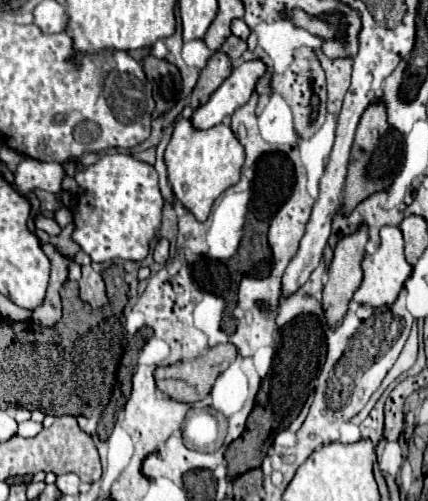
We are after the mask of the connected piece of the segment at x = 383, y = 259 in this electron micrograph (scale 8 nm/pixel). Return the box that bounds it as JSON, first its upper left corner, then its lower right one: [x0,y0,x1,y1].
[354,225,412,307]

